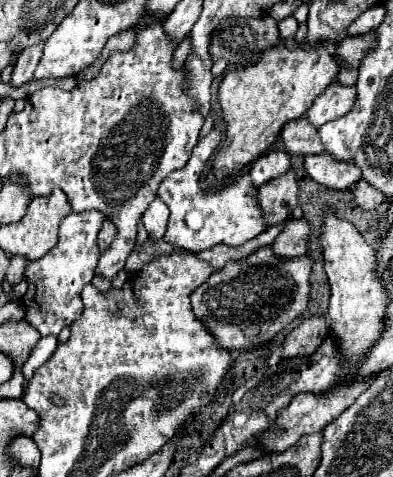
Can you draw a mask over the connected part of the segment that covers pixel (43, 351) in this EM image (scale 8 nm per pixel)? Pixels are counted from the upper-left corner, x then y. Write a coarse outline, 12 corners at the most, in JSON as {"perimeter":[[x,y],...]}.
{"perimeter":[[56,336],[38,340],[22,366],[24,386],[34,370],[54,354]]}

